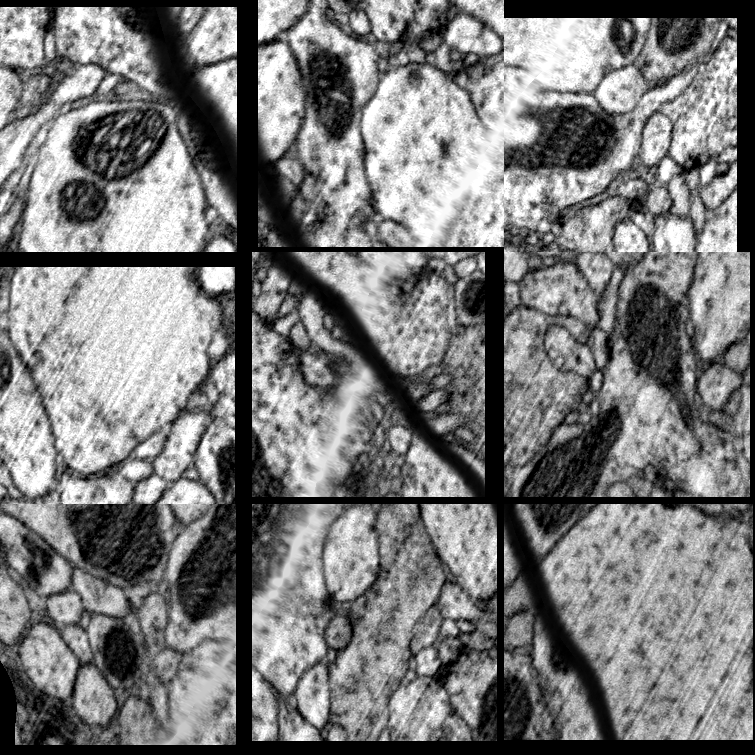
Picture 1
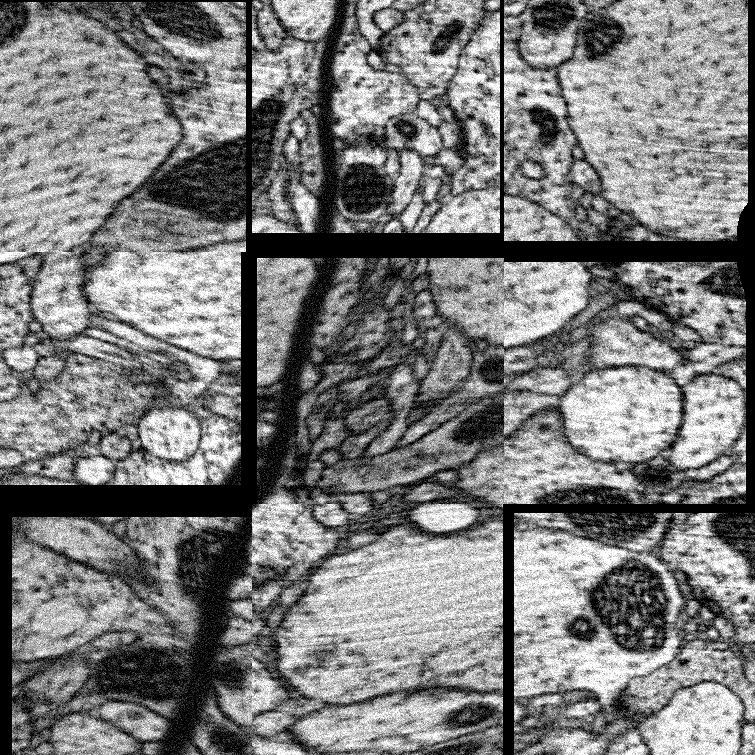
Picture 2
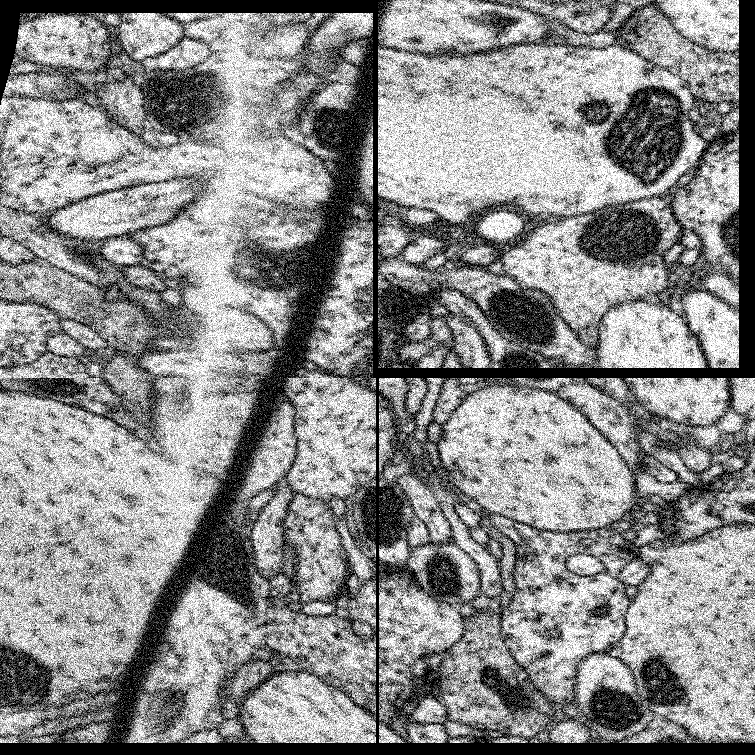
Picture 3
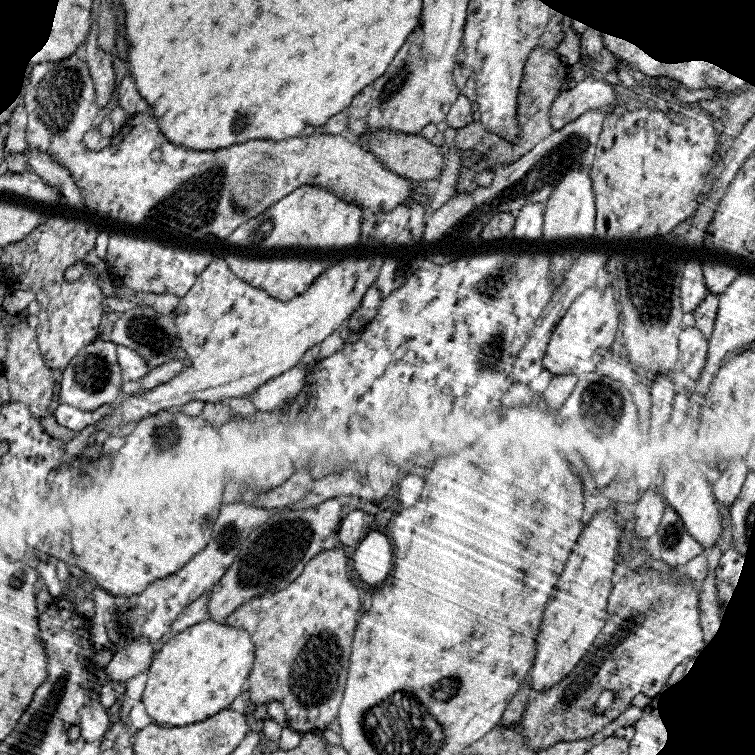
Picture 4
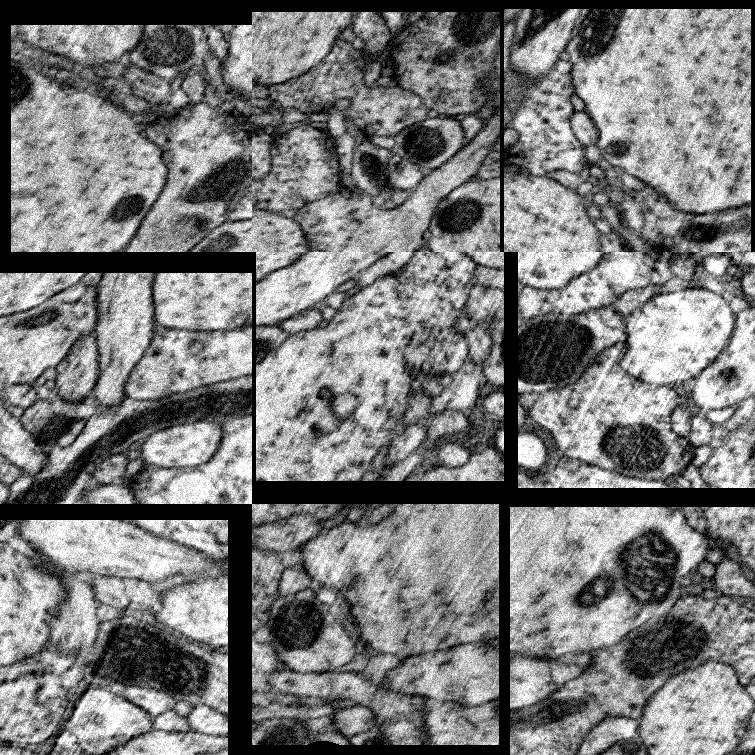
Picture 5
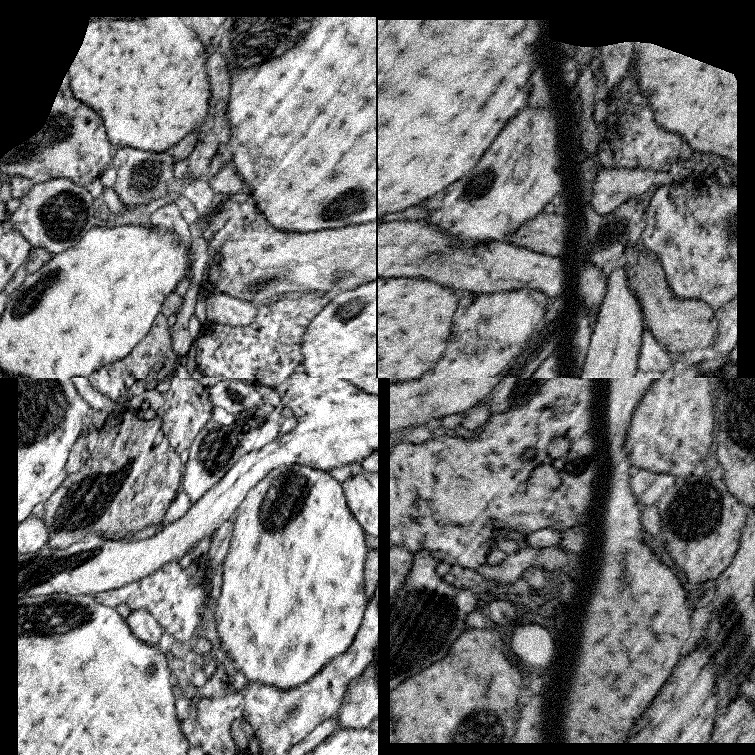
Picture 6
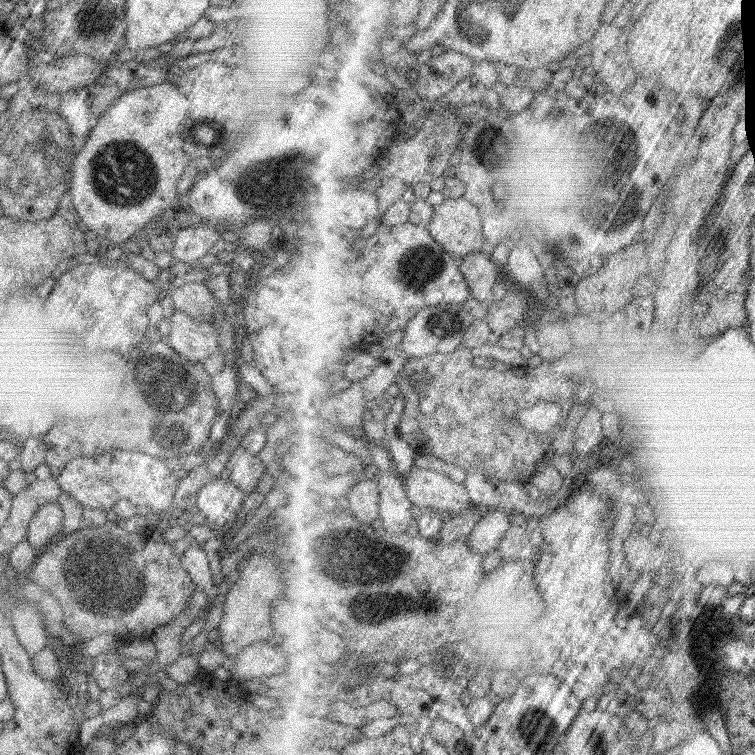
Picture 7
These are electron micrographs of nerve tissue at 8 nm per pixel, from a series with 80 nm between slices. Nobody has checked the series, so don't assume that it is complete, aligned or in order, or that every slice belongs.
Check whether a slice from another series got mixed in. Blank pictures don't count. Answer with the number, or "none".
7

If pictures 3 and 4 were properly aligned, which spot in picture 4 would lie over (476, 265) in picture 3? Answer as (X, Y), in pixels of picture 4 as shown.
(345, 520)

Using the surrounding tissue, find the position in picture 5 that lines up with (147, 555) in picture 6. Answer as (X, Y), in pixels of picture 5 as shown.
(516, 98)

